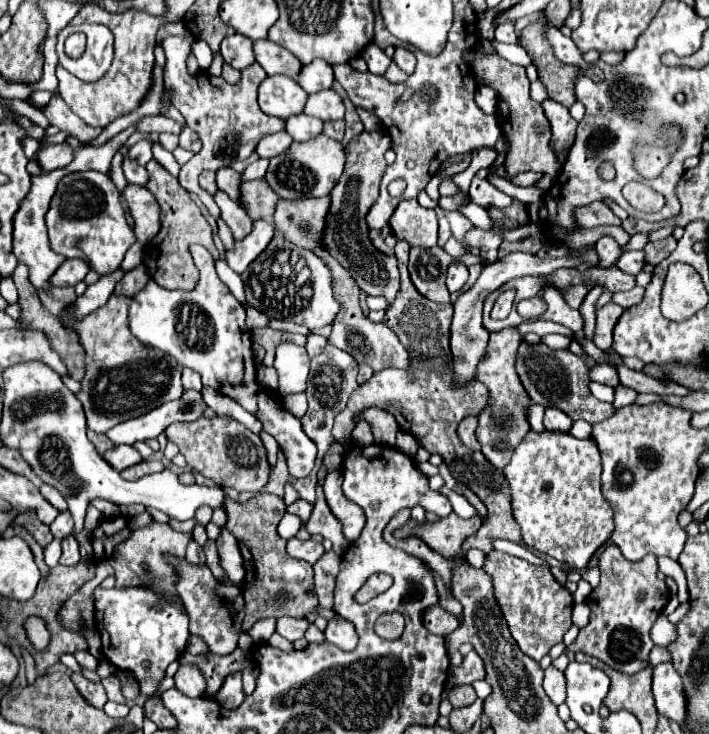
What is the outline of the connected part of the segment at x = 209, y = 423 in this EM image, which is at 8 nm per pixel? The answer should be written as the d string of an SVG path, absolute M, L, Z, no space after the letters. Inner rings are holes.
M214 415L200 417L192 423L172 423L166 429L166 437L178 445L192 471L202 473L220 487L234 487L236 491L258 493L268 481L270 465L266 461L266 449L260 437L232 417Z

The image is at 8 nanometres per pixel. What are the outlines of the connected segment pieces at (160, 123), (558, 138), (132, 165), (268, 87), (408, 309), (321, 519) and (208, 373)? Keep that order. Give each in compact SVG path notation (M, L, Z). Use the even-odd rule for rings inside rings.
M152 115L152 117L144 117L136 127L140 133L164 133L164 131L168 131L168 133L178 135L184 129L184 123L178 123L178 121L168 119L164 115Z
M552 99L542 101L544 113L552 125L552 147L554 151L564 151L574 143L576 137L576 121L572 119L572 115L568 113L568 109Z
M128 155L122 161L122 171L128 183L136 183L136 185L146 185L148 181L148 173L144 167L136 165L136 161L128 161Z
M284 75L266 77L258 91L260 109L280 119L300 115L306 105L306 99L308 99L308 93L294 79Z
M406 241L396 243L396 259L400 269L400 291L396 295L396 301L386 311L384 323L398 335L400 343L410 353L410 369L385 369L374 373L366 383L362 383L352 397L348 399L348 405L334 421L334 437L342 439L350 435L350 425L354 415L358 415L366 407L380 407L394 415L398 427L404 433L414 435L418 443L430 451L444 457L450 473L458 483L464 483L468 489L472 489L482 503L488 509L488 519L470 539L464 541L464 553L470 547L482 549L486 555L494 549L492 539L510 539L516 543L522 543L520 529L512 517L510 507L510 493L508 493L508 481L504 479L502 471L490 465L490 461L482 453L472 453L468 447L462 445L462 441L456 435L458 423L468 415L480 415L490 399L488 387L480 383L472 383L466 389L450 389L452 385L452 355L450 355L450 321L452 321L452 305L440 305L434 301L428 301L420 293L416 293L416 287L412 285L408 277L408 249L410 245Z
M318 485L318 499L314 503L314 511L312 511L312 517L310 521L306 523L306 531L310 535L322 535L324 539L330 539L332 545L334 545L334 551L336 553L344 553L346 547L348 547L348 541L344 539L342 535L342 525L340 521L332 515L326 499L324 499L324 491L322 487Z
M192 245L190 253L194 257L194 265L200 269L200 283L198 283L198 287L194 291L168 291L168 289L158 287L150 279L146 283L146 287L138 295L132 297L132 305L130 305L130 331L136 337L140 337L140 341L144 345L160 349L160 351L172 355L182 367L190 367L190 369L198 371L202 375L202 383L204 385L214 387L218 393L232 397L246 411L250 411L252 415L256 415L262 421L264 431L270 433L278 441L280 447L284 447L284 455L286 455L286 463L288 463L290 475L294 479L302 479L302 477L310 475L310 471L314 467L314 459L316 459L316 445L302 431L300 419L296 419L288 411L280 409L276 405L276 399L270 395L270 391L264 389L256 381L256 363L254 363L254 355L252 355L252 335L250 335L250 331L246 329L246 323L244 323L246 309L236 301L236 297L230 293L230 289L216 275L214 257L210 255L210 251L204 249L202 245Z

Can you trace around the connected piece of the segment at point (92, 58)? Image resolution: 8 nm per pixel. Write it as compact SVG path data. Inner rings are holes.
M101 24L66 25L58 33L58 61L60 65L84 81L96 81L110 68L114 57L114 37L111 31ZM82 31L86 35L86 48L80 59L70 59L64 53L64 41L70 33Z

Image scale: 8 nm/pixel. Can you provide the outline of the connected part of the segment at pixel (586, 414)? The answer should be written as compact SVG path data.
M522 343L518 349L518 357L516 357L516 369L518 369L520 381L522 381L528 397L534 403L540 403L544 407L562 409L574 421L584 419L588 423L598 423L598 421L604 421L604 417L610 417L614 413L614 407L610 403L602 403L590 395L588 369L592 365L598 365L598 361L592 357L588 357L588 361L584 361L584 357L576 357L570 351L548 349L544 343L538 343L538 345Z

